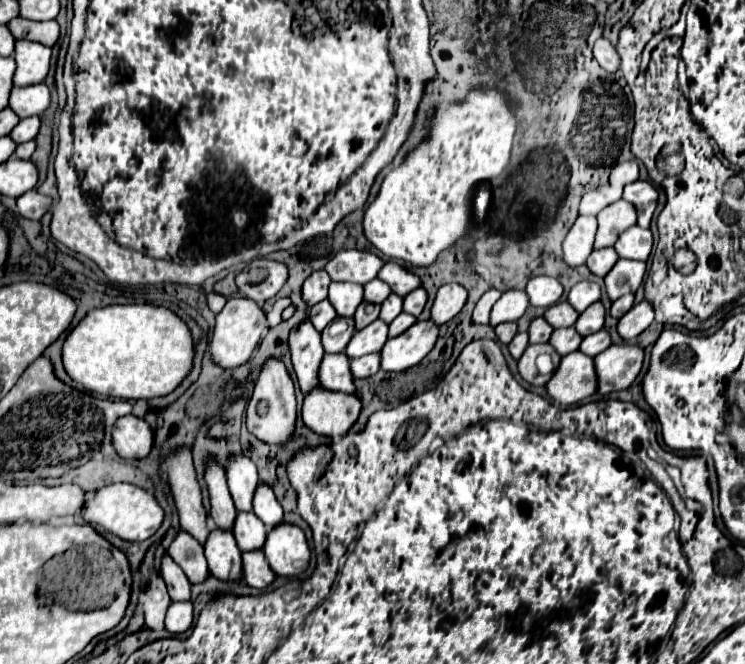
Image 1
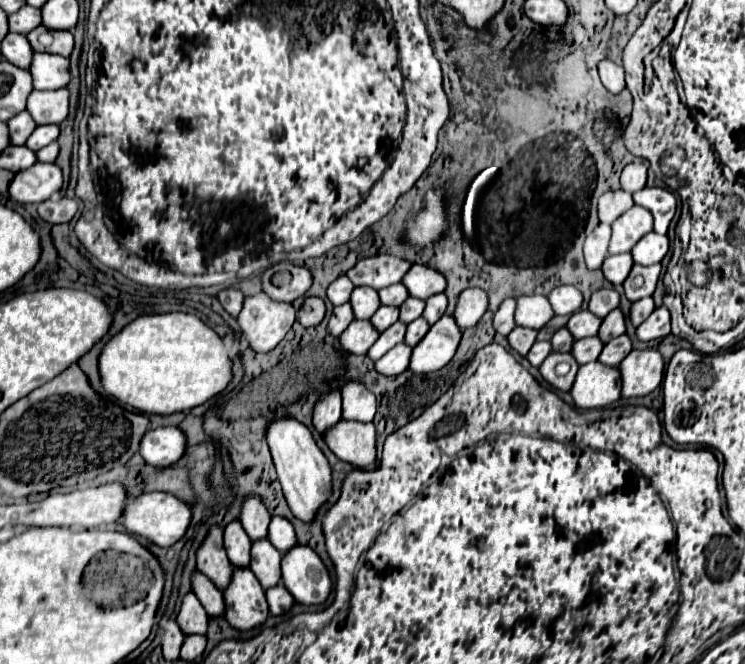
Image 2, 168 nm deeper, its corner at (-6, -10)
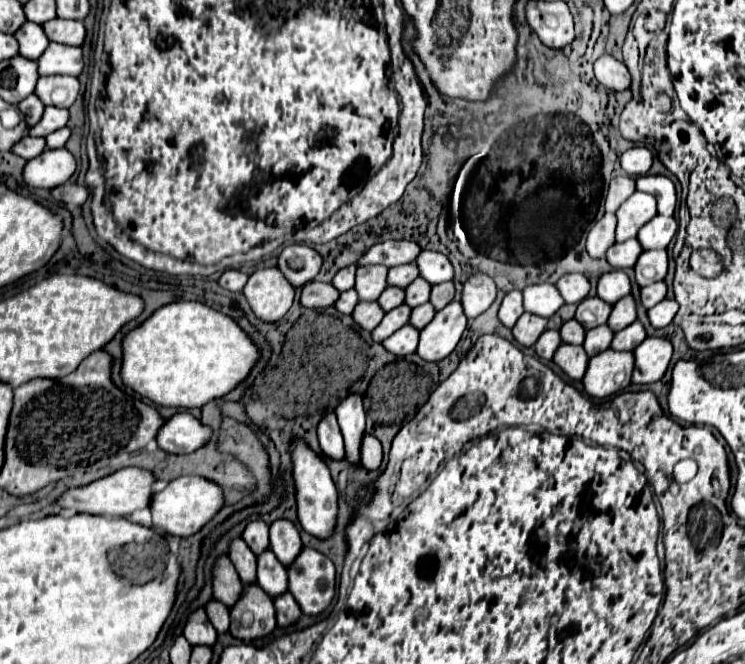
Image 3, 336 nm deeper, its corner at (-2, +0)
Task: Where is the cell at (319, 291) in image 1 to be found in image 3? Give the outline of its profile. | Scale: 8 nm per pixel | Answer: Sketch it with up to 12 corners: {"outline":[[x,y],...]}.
{"outline":[[356,264],[338,270],[332,284],[340,292],[356,280]]}

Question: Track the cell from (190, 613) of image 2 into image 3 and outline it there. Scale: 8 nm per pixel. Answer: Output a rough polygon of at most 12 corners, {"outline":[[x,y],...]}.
{"outline":[[206,612],[190,616],[184,638],[192,646],[214,646],[218,632]]}

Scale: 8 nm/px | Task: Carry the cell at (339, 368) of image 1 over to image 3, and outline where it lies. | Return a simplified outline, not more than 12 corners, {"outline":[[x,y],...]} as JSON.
{"outline":[[358,394],[336,408],[346,460],[360,466],[366,412]]}

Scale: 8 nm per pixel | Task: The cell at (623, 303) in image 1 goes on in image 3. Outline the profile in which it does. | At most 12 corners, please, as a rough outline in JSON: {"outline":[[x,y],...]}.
{"outline":[[666,282],[642,288],[640,300],[646,308],[666,298]]}

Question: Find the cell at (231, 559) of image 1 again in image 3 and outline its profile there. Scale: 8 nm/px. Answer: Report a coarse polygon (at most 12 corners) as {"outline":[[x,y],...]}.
{"outline":[[246,586],[230,610],[230,634],[242,642],[276,630],[272,598]]}

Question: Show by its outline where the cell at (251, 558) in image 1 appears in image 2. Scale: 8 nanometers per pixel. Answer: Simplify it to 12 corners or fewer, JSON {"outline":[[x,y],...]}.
{"outline":[[282,584],[266,588],[270,612],[286,612],[294,598]]}

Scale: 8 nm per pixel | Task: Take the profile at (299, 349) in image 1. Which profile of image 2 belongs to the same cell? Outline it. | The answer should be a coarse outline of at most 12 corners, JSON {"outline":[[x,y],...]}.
{"outline":[[328,388],[314,404],[314,428],[322,434],[342,418],[340,392]]}

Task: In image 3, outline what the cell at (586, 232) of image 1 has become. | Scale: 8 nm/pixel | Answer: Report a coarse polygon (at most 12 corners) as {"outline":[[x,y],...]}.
{"outline":[[606,212],[590,230],[586,250],[604,258],[614,244],[616,214]]}

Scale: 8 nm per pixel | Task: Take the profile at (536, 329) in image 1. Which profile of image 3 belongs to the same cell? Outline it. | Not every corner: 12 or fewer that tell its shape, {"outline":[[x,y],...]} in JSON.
{"outline":[[572,318],[560,328],[562,342],[582,344],[586,328]]}

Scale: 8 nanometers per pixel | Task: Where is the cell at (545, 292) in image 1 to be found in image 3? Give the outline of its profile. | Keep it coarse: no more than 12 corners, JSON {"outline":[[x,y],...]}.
{"outline":[[566,274],[558,280],[566,304],[582,302],[590,292],[584,274]]}

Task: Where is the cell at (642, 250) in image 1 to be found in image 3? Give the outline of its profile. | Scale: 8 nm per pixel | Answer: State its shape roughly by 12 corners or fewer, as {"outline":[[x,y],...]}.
{"outline":[[658,214],[638,232],[644,250],[668,248],[678,222]]}

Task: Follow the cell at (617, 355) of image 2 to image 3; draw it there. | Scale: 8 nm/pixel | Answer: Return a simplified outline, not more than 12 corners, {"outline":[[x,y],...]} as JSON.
{"outline":[[640,322],[614,334],[614,350],[634,350],[646,338]]}

